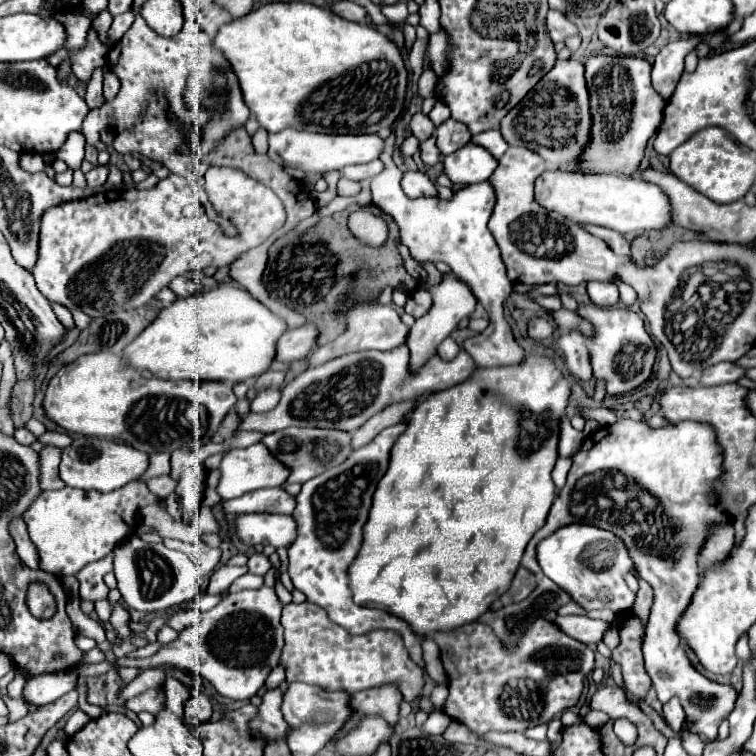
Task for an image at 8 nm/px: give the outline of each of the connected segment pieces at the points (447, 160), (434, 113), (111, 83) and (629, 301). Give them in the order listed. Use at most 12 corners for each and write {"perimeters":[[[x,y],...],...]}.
{"perimeters":[[[472,141],[444,157],[456,185],[486,181],[498,159]],[[436,103],[428,117],[438,127],[450,119],[450,109]],[[114,72],[103,75],[103,96],[116,97],[121,83]],[[618,283],[620,301],[626,307],[636,303],[636,291],[628,283]]]}

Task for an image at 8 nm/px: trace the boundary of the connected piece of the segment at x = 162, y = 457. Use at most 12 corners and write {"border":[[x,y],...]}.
{"border":[[168,453],[150,455],[150,467],[142,481],[170,473]]}

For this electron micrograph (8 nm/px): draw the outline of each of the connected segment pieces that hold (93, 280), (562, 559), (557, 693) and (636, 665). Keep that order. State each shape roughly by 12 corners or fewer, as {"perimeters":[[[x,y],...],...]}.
{"perimeters":[[[184,177],[42,215],[36,287],[102,317],[246,251]],[[578,523],[540,541],[542,573],[584,611],[624,613],[622,539]],[[536,619],[504,649],[436,631],[444,713],[476,735],[524,733],[578,703],[588,645]],[[624,615],[612,661],[630,695],[642,699],[650,677],[642,659],[642,623]]]}

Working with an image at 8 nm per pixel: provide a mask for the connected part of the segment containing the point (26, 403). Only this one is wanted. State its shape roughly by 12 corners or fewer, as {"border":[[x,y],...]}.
{"border":[[18,379],[10,395],[14,427],[32,417],[34,381]]}

